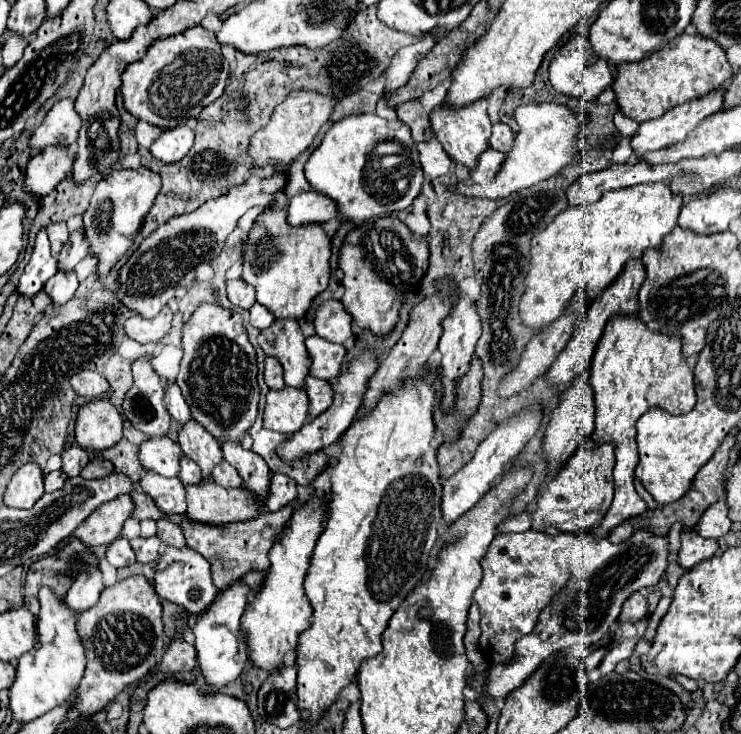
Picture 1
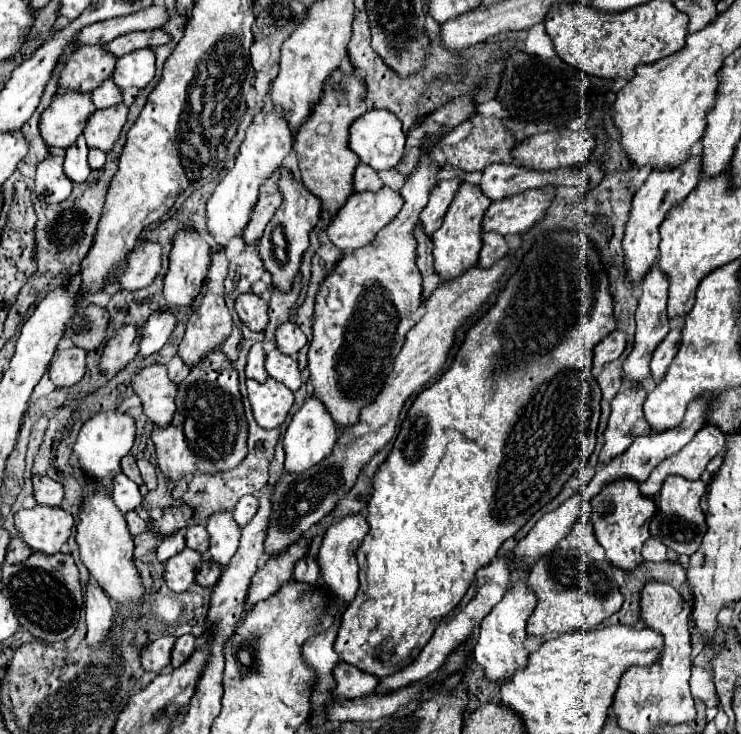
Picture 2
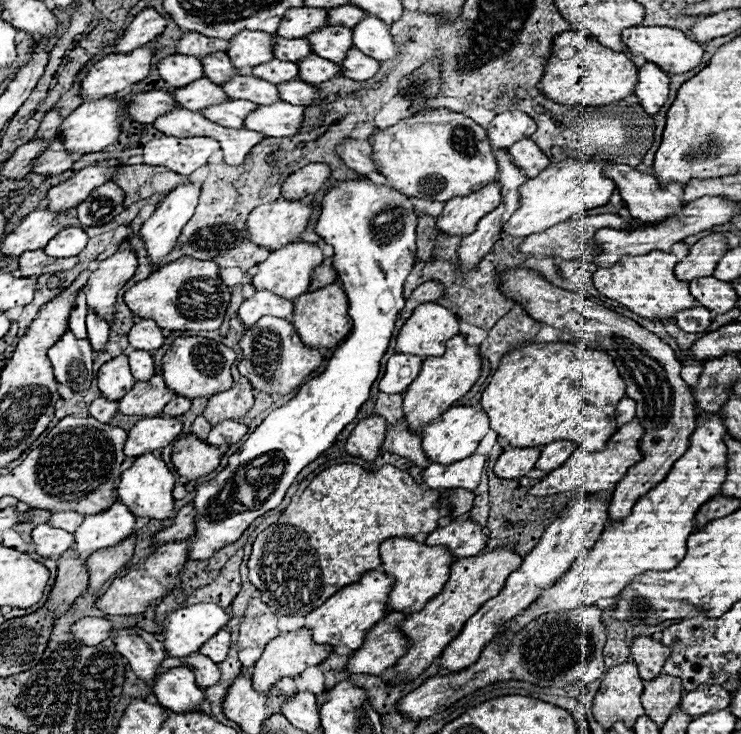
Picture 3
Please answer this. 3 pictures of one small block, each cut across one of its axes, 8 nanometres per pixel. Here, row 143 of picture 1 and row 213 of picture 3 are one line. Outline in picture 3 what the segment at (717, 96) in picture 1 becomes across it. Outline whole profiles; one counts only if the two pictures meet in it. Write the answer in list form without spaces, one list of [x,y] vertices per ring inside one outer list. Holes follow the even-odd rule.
[[[608,164],[606,166],[606,176],[612,178],[622,194],[622,200],[626,202],[630,214],[640,220],[640,222],[648,222],[648,224],[660,224],[664,220],[668,220],[670,216],[676,216],[678,212],[682,212],[684,208],[684,188],[680,184],[668,184],[664,190],[660,188],[658,180],[652,174],[640,174],[636,168],[624,166],[624,164]]]

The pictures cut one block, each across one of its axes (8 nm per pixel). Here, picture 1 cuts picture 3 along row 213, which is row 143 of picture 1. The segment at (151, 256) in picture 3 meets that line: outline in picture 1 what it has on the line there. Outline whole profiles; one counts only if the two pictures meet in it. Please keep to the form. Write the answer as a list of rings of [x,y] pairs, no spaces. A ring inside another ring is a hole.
[[[176,126],[172,130],[166,130],[152,146],[150,152],[154,158],[158,158],[164,164],[172,164],[182,160],[186,152],[190,152],[194,144],[194,132],[188,126]]]

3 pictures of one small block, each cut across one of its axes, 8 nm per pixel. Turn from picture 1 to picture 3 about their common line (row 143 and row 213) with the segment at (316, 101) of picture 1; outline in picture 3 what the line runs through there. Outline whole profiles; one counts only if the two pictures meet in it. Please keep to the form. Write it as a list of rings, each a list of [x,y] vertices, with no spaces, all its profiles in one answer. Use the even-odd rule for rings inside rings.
[[[280,198],[254,208],[248,216],[248,238],[262,248],[282,248],[298,242],[308,226],[312,204],[306,200]]]

